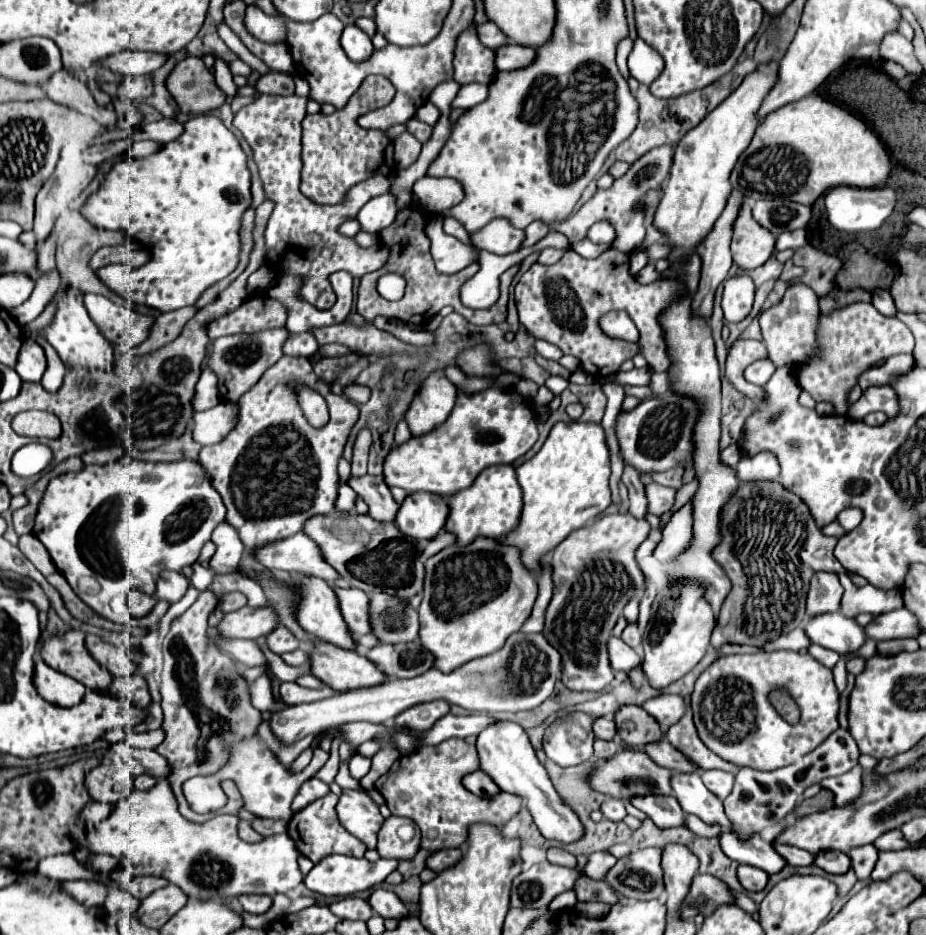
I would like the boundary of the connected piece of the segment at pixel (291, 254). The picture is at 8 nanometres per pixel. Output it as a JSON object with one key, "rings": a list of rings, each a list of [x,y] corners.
{"rings":[[[269,72],[265,76],[259,78],[257,82],[257,90],[261,92],[251,104],[243,106],[235,118],[233,118],[233,126],[243,134],[243,138],[247,140],[247,144],[253,150],[253,160],[257,164],[259,170],[259,178],[263,182],[263,192],[265,198],[271,200],[275,204],[267,228],[265,228],[265,248],[267,248],[267,264],[275,268],[275,272],[291,272],[291,274],[299,274],[303,278],[303,286],[301,286],[301,298],[307,300],[309,304],[313,304],[319,310],[327,310],[335,304],[335,292],[329,284],[329,276],[337,270],[343,270],[347,266],[367,266],[365,260],[359,254],[359,244],[353,242],[353,238],[347,238],[343,234],[339,234],[339,226],[347,220],[356,218],[357,213],[371,198],[385,194],[391,188],[391,182],[387,176],[371,176],[369,180],[363,180],[359,184],[355,184],[349,190],[349,196],[339,204],[333,206],[319,206],[313,204],[311,200],[307,200],[301,192],[299,192],[299,174],[301,174],[301,158],[299,158],[299,144],[301,144],[301,120],[305,118],[305,106],[307,106],[307,98],[295,96],[295,80],[289,74],[283,72]]]}

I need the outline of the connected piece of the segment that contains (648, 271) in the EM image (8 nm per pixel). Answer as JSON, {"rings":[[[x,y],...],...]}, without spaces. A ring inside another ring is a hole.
{"rings":[[[647,264],[647,266],[637,274],[637,282],[649,284],[649,282],[653,282],[653,280],[657,280],[657,278],[669,278],[669,276],[671,276],[671,270],[665,270],[663,274],[657,274],[655,268],[653,268],[653,264]]]}

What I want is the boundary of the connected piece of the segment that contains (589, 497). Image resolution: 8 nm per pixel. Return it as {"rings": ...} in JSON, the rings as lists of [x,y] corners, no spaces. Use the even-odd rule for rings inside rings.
{"rings":[[[557,422],[543,448],[517,468],[517,480],[523,490],[521,524],[517,524],[509,536],[501,536],[499,540],[519,548],[521,562],[533,576],[537,576],[547,552],[563,542],[573,530],[585,526],[609,508],[609,476],[611,466],[603,428],[585,422]]]}

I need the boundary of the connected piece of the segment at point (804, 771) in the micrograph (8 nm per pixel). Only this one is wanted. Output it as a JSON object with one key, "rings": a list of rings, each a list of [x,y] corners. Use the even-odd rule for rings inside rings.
{"rings":[[[839,728],[819,748],[805,754],[799,762],[795,762],[791,766],[777,768],[773,772],[741,768],[735,776],[733,792],[723,800],[725,814],[735,824],[733,830],[741,838],[747,838],[753,832],[761,832],[763,828],[775,826],[781,820],[785,820],[785,816],[789,816],[789,812],[795,808],[795,804],[803,796],[805,788],[821,782],[827,776],[845,774],[847,770],[851,770],[857,764],[857,758],[859,758],[859,748],[857,748],[853,736],[849,734],[849,730]]]}

